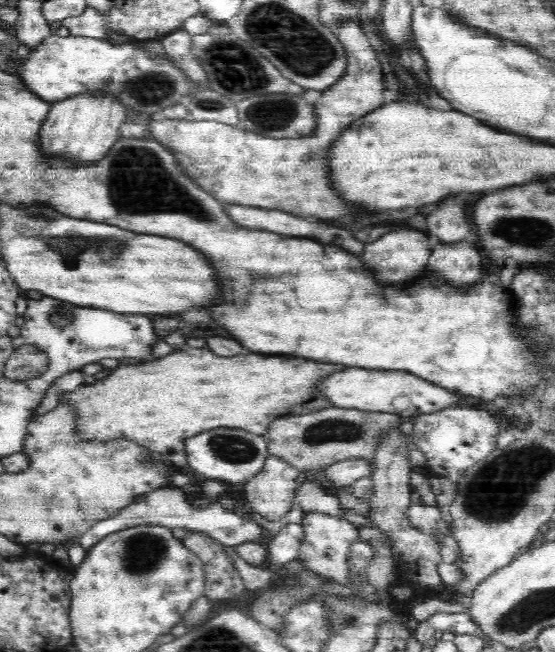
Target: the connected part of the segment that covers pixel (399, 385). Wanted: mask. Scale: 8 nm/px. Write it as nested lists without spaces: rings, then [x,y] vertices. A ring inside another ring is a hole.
[[[354,368],[350,370],[350,374],[342,374],[342,378],[334,378],[334,382],[326,386],[326,398],[332,402],[332,406],[379,413],[392,412],[411,419],[420,414],[438,413],[458,402],[458,396],[452,392],[452,389],[440,388],[437,384],[418,378],[414,374],[406,374],[403,370],[366,370],[366,368]],[[400,396],[410,398],[412,406],[408,410],[398,412],[392,406],[392,402]]]

